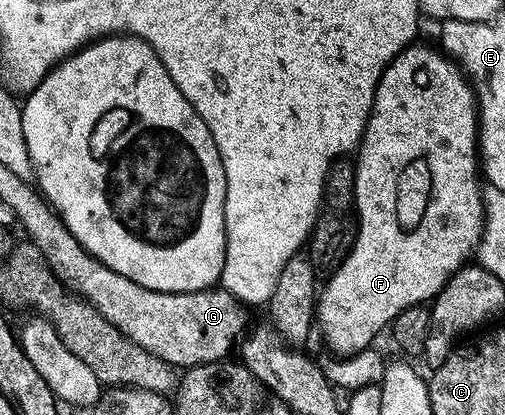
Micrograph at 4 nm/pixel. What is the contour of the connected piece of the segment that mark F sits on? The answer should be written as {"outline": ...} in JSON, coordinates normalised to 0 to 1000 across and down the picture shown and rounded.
{"outline":[[[818,104],[806,108],[802,118],[780,140],[770,157],[756,171],[752,183],[752,198],[745,212],[745,227],[741,229],[741,248],[737,251],[737,265],[729,280],[729,294],[721,308],[721,325],[713,335],[709,352],[709,366],[701,378],[703,412],[705,412],[705,460],[703,460],[703,492],[701,513],[713,520],[713,542],[709,533],[709,549],[701,561],[701,578],[697,583],[697,602],[689,610],[689,619],[669,643],[669,653],[653,670],[648,670],[646,684],[650,687],[632,699],[630,723],[626,730],[626,754],[630,761],[630,793],[642,800],[642,822],[651,831],[655,848],[665,855],[695,855],[715,851],[719,841],[731,839],[735,819],[741,817],[741,807],[749,807],[758,793],[770,790],[790,761],[792,754],[804,749],[808,742],[816,742],[822,735],[840,735],[861,720],[869,706],[883,692],[889,672],[907,655],[909,648],[925,641],[929,631],[937,627],[939,612],[950,595],[950,569],[958,564],[958,470],[954,463],[954,407],[947,395],[947,255],[943,248],[943,224],[935,214],[935,200],[919,181],[917,166],[911,164],[905,149],[897,147],[893,137],[881,133],[869,116],[853,118],[848,108],[832,108],[834,104]]]}

